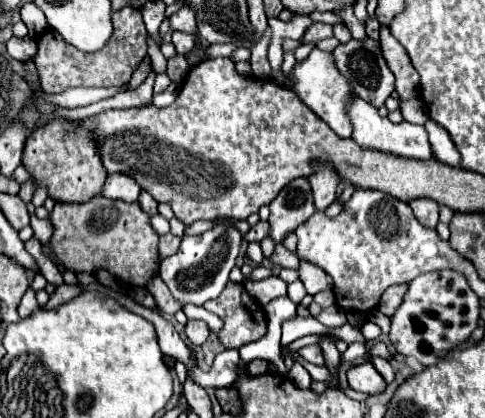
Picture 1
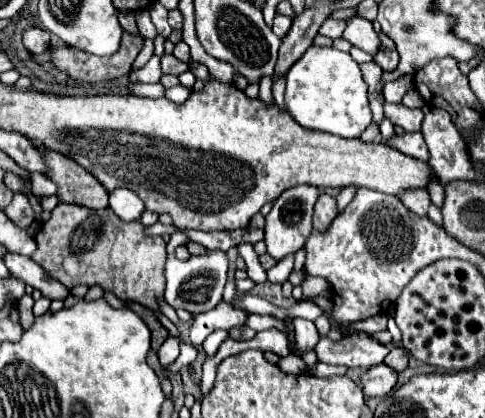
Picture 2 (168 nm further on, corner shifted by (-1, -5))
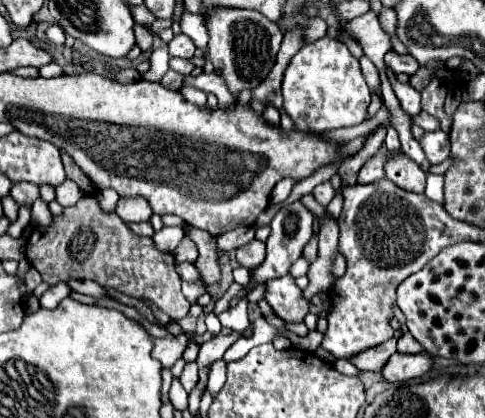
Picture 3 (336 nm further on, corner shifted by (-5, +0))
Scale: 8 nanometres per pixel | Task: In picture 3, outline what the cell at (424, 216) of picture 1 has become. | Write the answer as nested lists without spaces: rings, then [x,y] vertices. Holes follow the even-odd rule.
[[[393,151],[389,155],[385,163],[385,177],[407,191],[413,191],[413,193],[425,191],[427,173],[413,159],[409,159],[403,151]]]

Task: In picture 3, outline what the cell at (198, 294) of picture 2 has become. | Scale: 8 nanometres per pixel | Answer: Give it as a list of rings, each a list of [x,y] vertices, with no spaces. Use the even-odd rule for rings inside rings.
[[[177,263],[177,273],[185,281],[201,281],[201,275],[193,263]]]

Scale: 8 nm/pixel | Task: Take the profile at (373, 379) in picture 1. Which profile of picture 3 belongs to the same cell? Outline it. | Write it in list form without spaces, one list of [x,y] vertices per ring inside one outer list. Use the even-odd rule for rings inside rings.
[[[427,351],[415,355],[395,353],[383,367],[381,375],[387,381],[409,381],[409,379],[423,377],[431,367],[433,367],[433,357]]]

